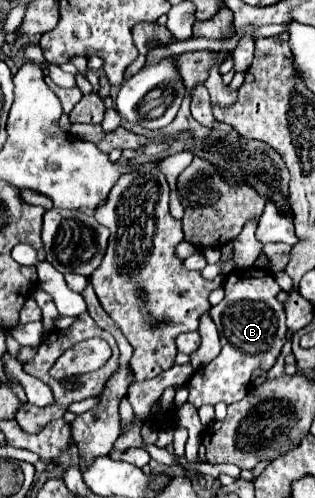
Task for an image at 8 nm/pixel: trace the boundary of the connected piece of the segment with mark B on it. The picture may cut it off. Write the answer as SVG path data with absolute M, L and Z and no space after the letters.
M261 268L235 270L225 280L225 298L213 306L211 318L221 336L221 354L199 368L187 382L189 404L201 408L217 402L233 404L247 396L249 380L255 370L273 368L281 354L281 332L285 332L285 308L277 300L281 288L273 280L271 272Z

